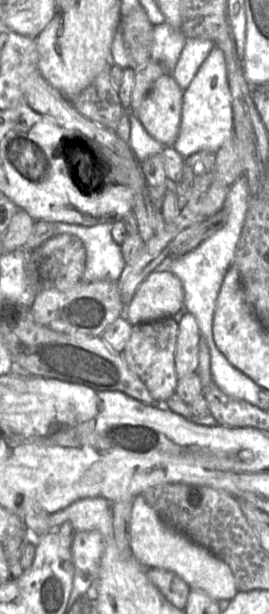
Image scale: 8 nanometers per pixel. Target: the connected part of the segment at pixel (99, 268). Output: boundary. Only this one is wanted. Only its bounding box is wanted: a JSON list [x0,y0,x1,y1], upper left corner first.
[54,223,126,282]

